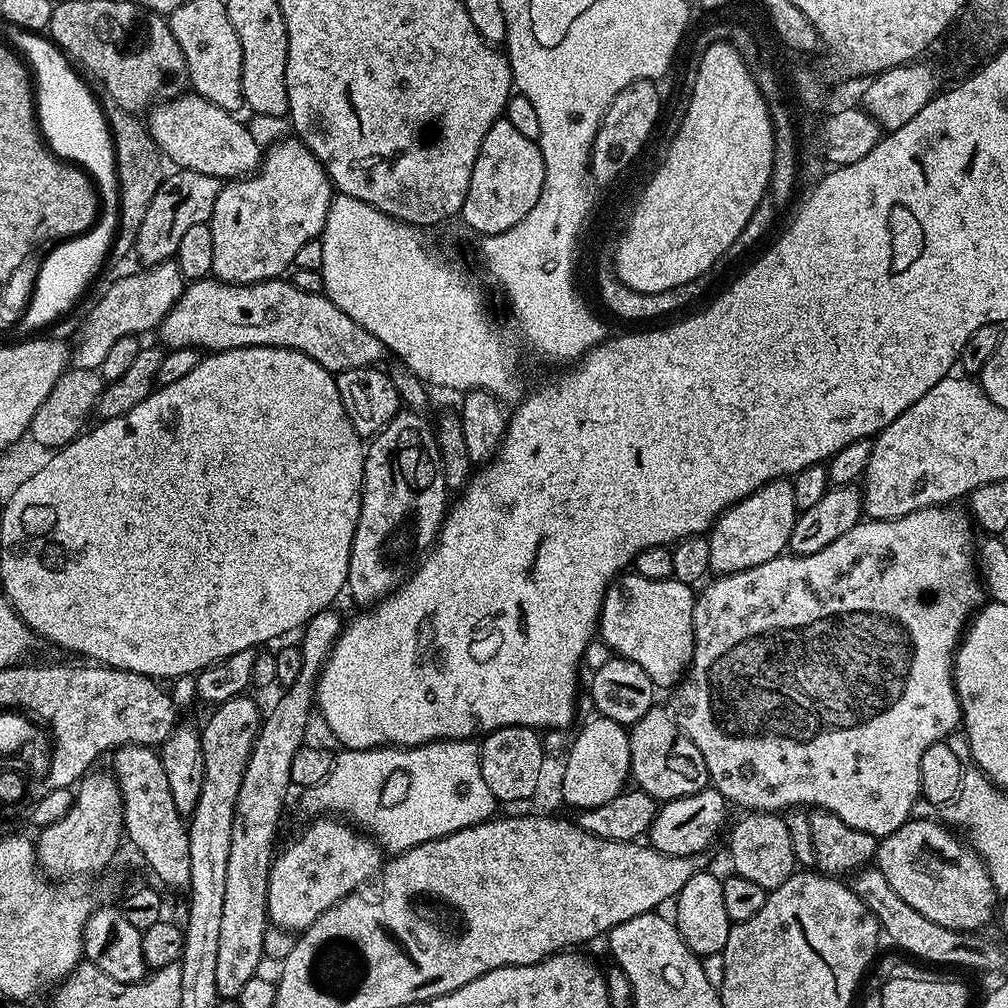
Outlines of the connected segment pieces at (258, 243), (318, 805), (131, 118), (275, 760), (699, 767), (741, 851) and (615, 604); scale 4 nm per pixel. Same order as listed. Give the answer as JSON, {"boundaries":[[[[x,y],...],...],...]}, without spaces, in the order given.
{"boundaries":[[[[285,138],[271,145],[263,153],[260,166],[252,173],[251,176],[229,180],[223,185],[218,194],[218,198],[214,202],[214,210],[212,211],[212,233],[214,234],[214,266],[212,267],[212,276],[215,279],[226,282],[227,284],[256,284],[259,280],[274,280],[283,277],[294,265],[294,254],[298,254],[298,249],[305,242],[317,239],[326,226],[326,214],[332,205],[334,189],[332,180],[326,174],[326,170],[318,162],[318,158],[314,158],[314,154],[306,145],[298,138]]],[[[435,740],[419,748],[350,748],[335,753],[329,774],[320,784],[303,789],[300,804],[312,814],[331,814],[369,835],[388,854],[399,854],[422,842],[454,834],[466,826],[495,817],[498,802],[482,778],[480,745],[472,740]]],[[[107,93],[100,98],[101,107],[105,112],[109,132],[112,135],[112,145],[116,156],[117,180],[120,186],[119,206],[120,218],[117,224],[116,238],[113,240],[112,251],[109,253],[109,263],[116,264],[129,256],[135,249],[138,230],[149,210],[154,194],[160,189],[164,177],[162,153],[152,138],[147,125],[135,114],[122,110],[118,102]]],[[[335,607],[322,610],[314,614],[314,618],[310,618],[310,622],[304,625],[304,637],[298,640],[298,647],[302,650],[302,670],[295,682],[283,693],[284,697],[269,712],[267,709],[260,730],[256,734],[256,745],[252,747],[248,765],[242,776],[242,786],[234,808],[234,826],[230,834],[230,862],[226,862],[226,898],[222,902],[222,926],[218,926],[218,962],[214,965],[216,990],[224,998],[239,997],[242,986],[246,986],[246,982],[250,982],[250,978],[261,971],[260,963],[265,963],[266,960],[264,933],[270,928],[268,883],[274,853],[277,851],[276,835],[280,832],[280,819],[284,816],[284,803],[288,800],[288,791],[293,791],[294,788],[291,780],[294,756],[305,745],[307,722],[314,713],[316,683],[320,681],[320,671],[323,670],[334,642],[342,631],[342,619],[340,620],[336,611]]],[[[653,706],[638,722],[628,728],[630,776],[635,787],[657,802],[698,794],[709,787],[708,767],[694,742],[680,731],[667,707]]],[[[748,812],[741,816],[744,817],[733,826],[728,836],[731,871],[742,878],[750,878],[750,882],[758,882],[758,886],[765,890],[782,886],[782,882],[786,882],[798,868],[784,816],[774,812]]],[[[621,574],[612,581],[612,584],[606,590],[604,601],[600,607],[600,622],[598,625],[599,639],[603,640],[608,648],[619,659],[629,660],[638,666],[642,666],[642,670],[646,670],[646,674],[650,674],[650,682],[656,685],[657,689],[664,690],[664,688],[671,689],[673,686],[680,683],[683,675],[688,670],[688,665],[692,663],[692,655],[694,654],[694,606],[696,605],[696,596],[694,595],[693,585],[683,584],[677,580],[651,580],[650,578],[642,578],[635,574]]]]}

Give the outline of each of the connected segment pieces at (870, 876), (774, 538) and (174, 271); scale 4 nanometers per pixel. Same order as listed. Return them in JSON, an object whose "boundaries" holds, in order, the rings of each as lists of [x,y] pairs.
{"boundaries":[[[[865,866],[851,877],[850,887],[858,898],[872,911],[880,924],[880,931],[888,936],[904,952],[925,960],[928,964],[957,964],[960,968],[977,968],[980,972],[996,972],[1004,964],[1004,952],[996,944],[988,940],[979,940],[979,935],[967,932],[955,932],[946,926],[938,926],[938,922],[930,922],[930,918],[922,918],[914,906],[906,906],[898,894],[894,894],[890,882],[875,866]]],[[[787,479],[771,480],[737,504],[732,504],[707,533],[711,571],[716,576],[732,576],[785,555],[790,542],[790,530],[794,530],[797,515],[794,490]]],[[[169,258],[161,262],[161,264],[153,264],[147,267],[144,272],[136,272],[133,276],[120,276],[104,293],[100,296],[100,301],[93,306],[88,312],[88,317],[84,320],[84,325],[80,328],[80,337],[76,340],[76,348],[71,349],[70,364],[73,368],[95,368],[99,369],[102,362],[106,362],[106,354],[114,347],[114,342],[118,342],[118,338],[126,338],[127,336],[140,336],[151,330],[159,329],[160,323],[166,318],[166,314],[170,314],[170,310],[174,306],[174,302],[178,302],[178,298],[184,292],[186,281],[184,276],[178,270],[175,259]]]]}

